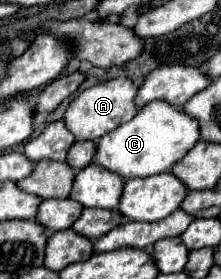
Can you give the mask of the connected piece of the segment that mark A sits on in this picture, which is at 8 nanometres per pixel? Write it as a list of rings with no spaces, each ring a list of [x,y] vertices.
[[[120,76],[120,78],[114,78],[114,80],[108,80],[108,82],[102,82],[102,84],[96,84],[92,88],[86,88],[66,110],[64,114],[64,122],[68,126],[68,130],[76,136],[76,140],[92,140],[92,142],[98,142],[104,134],[112,132],[114,128],[118,128],[120,124],[132,120],[136,116],[136,104],[134,104],[134,98],[136,98],[136,92],[138,92],[138,86],[126,78],[126,76]]]

